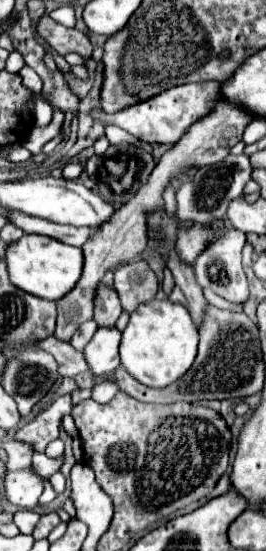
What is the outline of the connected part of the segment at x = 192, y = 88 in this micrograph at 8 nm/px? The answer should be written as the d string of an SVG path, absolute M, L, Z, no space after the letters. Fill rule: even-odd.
M197 82L197 84L183 84L175 86L163 94L157 94L155 98L149 98L147 102L141 102L139 106L131 106L127 110L121 110L119 114L105 114L101 110L95 110L93 116L97 120L103 120L107 124L115 124L135 138L149 142L149 144L175 144L179 138L201 118L209 116L215 104L219 102L219 82Z

